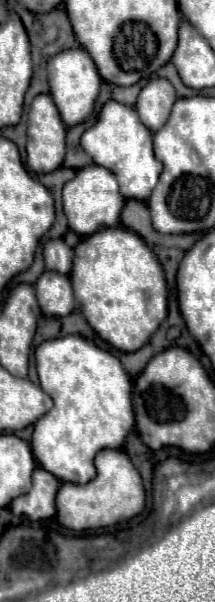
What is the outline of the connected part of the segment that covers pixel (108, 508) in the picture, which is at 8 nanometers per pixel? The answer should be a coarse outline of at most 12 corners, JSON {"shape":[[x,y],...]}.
{"shape":[[124,450],[96,454],[96,478],[64,482],[58,520],[70,530],[138,516],[146,494]]}

